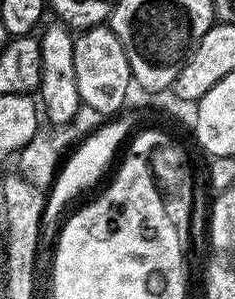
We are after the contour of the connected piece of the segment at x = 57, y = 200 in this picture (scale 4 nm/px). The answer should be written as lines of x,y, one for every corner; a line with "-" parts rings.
128,109
120,115
120,118
122,117
121,120
111,120
99,126
99,128
94,130
94,132
90,132
89,135
83,138
70,151
70,154
62,163
54,179
54,184
49,192
51,194
48,193
44,205
44,214
41,217
39,233
39,246
37,248
36,265
38,267
43,268
43,266
48,267
50,265
53,255
52,246
57,238
55,219
58,218
71,198
75,197
83,188
91,187
102,178
103,174
108,170
119,146
121,144
123,146
126,143
126,140
130,137
129,132
140,122
141,116
143,116
143,114
140,109

